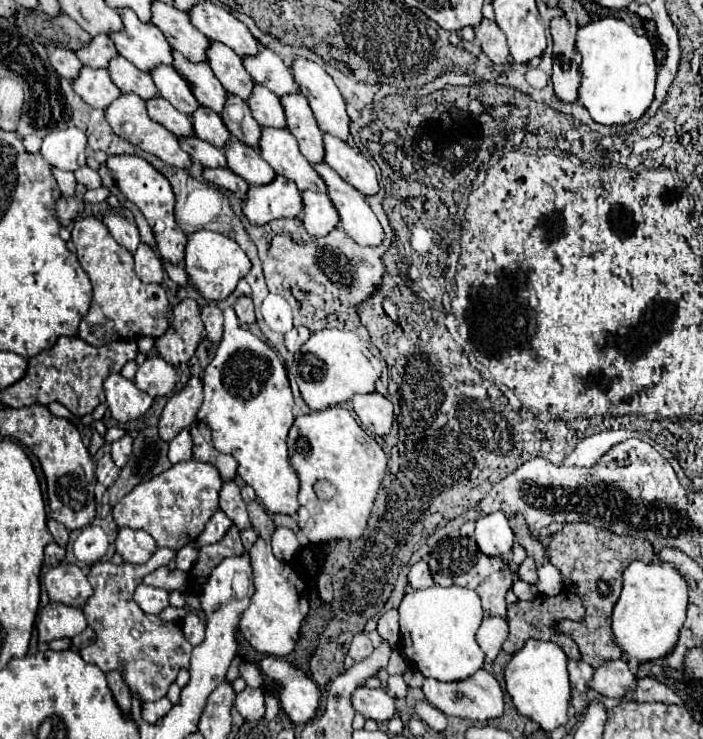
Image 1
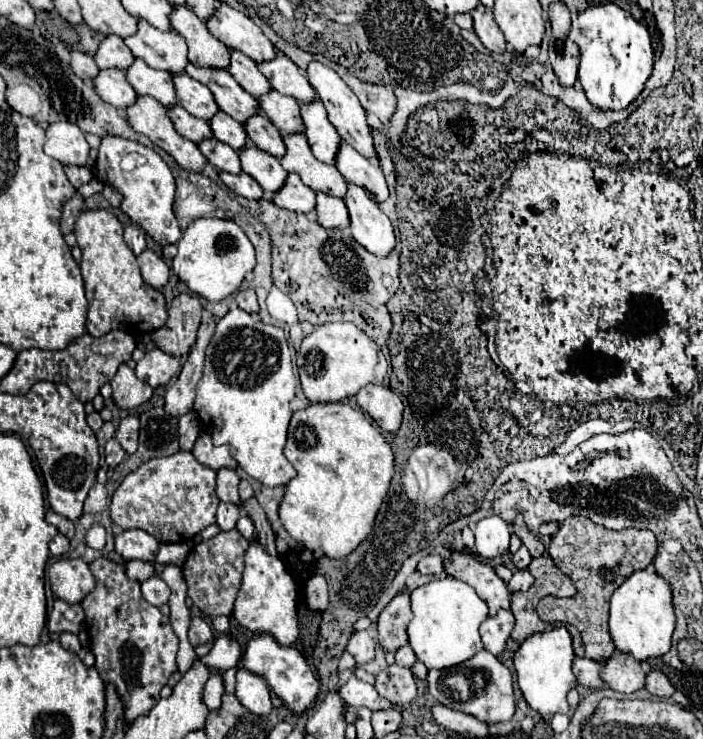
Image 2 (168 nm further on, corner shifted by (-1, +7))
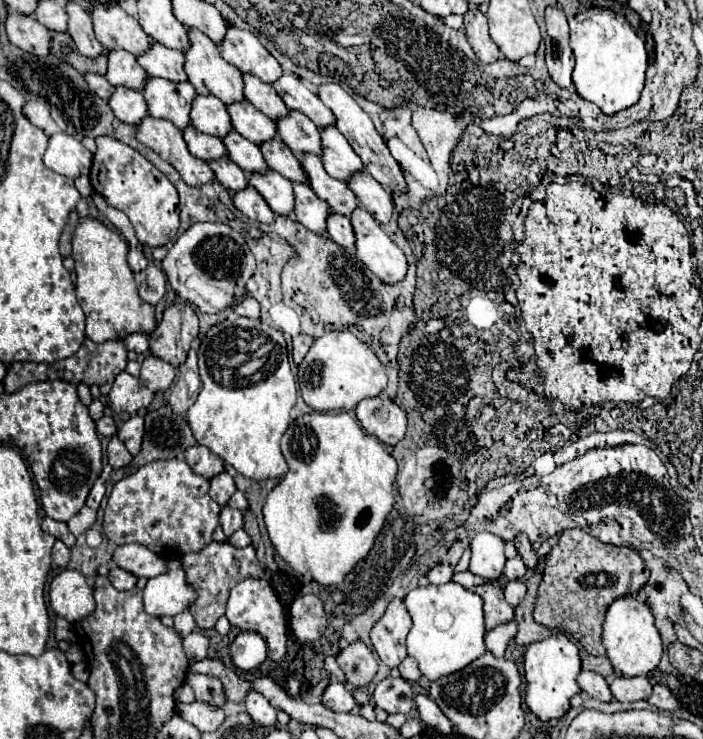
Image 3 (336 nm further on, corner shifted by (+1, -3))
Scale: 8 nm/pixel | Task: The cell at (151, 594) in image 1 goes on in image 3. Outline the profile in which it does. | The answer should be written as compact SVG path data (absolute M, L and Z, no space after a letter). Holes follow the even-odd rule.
M168 560L166 570L160 576L148 578L144 586L144 612L152 616L176 616L196 602L198 594L194 586L186 580L182 562Z

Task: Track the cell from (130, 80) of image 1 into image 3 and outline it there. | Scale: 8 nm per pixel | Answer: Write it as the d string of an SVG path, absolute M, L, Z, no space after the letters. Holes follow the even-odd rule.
M148 78L144 98L152 118L174 122L180 130L190 126L190 108L196 98L196 90L190 82L170 82L164 78Z

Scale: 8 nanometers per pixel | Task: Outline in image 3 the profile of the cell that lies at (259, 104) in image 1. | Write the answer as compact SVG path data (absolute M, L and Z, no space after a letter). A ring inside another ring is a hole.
M292 110L286 118L280 118L278 136L298 158L300 154L322 154L320 128L302 112Z

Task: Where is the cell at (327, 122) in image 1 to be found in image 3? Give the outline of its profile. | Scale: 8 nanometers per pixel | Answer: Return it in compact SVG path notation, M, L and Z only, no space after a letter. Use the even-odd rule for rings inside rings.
M322 84L318 96L334 112L334 116L336 116L336 128L344 134L344 138L354 148L354 152L362 158L364 170L368 174L372 174L390 192L406 192L408 186L406 186L406 180L404 180L400 164L394 160L394 156L390 154L384 138L378 134L378 130L374 128L372 120L368 118L368 114L364 114L364 110L356 104L356 100L346 90L342 90L342 86L338 86L338 84Z

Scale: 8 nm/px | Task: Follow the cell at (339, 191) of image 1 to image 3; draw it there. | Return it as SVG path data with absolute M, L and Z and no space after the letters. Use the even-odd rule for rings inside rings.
M358 208L352 214L352 226L356 232L358 260L366 264L386 284L398 284L408 272L408 260L404 252L386 236L380 224L364 210Z

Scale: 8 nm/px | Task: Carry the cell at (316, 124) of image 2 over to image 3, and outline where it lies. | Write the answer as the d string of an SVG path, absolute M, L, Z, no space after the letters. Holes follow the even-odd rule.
M324 128L322 130L322 162L326 172L342 182L348 182L352 174L364 170L362 160L356 156L348 140L334 128Z

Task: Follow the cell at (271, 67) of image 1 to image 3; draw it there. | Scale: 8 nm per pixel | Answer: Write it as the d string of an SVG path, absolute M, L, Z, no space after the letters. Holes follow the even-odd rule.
M284 74L272 86L290 110L298 110L306 114L318 128L334 126L336 116L332 114L332 110L328 110L328 106L324 106L322 100L306 84L302 84L296 76Z

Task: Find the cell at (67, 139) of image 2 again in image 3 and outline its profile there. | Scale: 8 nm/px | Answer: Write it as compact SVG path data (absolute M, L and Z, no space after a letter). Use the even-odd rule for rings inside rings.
M58 132L50 136L50 144L44 154L44 164L56 174L78 178L90 172L92 152L86 150L74 136L66 132Z

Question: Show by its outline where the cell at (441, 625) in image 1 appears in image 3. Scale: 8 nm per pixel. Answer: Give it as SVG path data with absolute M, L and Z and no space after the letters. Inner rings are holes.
M448 582L448 584L430 584L420 586L408 592L404 598L406 610L412 616L412 630L406 638L408 654L418 660L420 672L430 680L438 680L452 672L466 668L470 662L480 658L486 652L484 646L484 612L482 598L472 590Z

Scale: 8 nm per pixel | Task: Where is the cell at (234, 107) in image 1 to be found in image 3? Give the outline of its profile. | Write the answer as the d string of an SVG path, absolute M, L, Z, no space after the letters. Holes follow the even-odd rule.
M278 136L260 144L260 150L272 170L280 172L290 182L308 184L308 178L304 178L304 170L300 170L300 160L292 154L292 150L288 150L288 146L284 146L284 142L280 142Z

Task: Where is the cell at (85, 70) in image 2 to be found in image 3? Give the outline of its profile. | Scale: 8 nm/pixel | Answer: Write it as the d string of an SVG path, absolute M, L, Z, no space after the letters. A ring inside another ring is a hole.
M86 74L84 78L86 78L90 90L96 92L102 100L108 100L108 98L112 96L112 90L116 90L104 76L98 76L98 74Z

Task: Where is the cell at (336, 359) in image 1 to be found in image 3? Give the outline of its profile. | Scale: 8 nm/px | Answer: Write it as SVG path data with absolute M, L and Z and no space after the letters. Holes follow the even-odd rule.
M330 332L314 340L312 348L298 366L298 384L302 398L314 410L350 410L364 398L378 396L386 388L384 366L376 354L352 332Z

